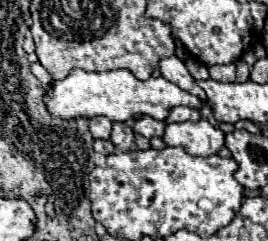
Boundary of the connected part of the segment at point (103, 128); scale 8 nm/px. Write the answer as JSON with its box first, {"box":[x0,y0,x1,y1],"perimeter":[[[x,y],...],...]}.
{"box":[88,117,112,139],"perimeter":[[[92,117],[88,119],[88,127],[94,139],[108,139],[112,131],[112,121],[108,117]]]}

